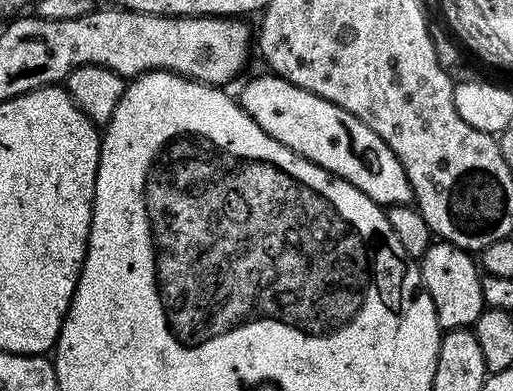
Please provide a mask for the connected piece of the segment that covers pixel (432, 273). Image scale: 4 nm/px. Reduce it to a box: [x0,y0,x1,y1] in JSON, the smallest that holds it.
[420,240,484,329]

